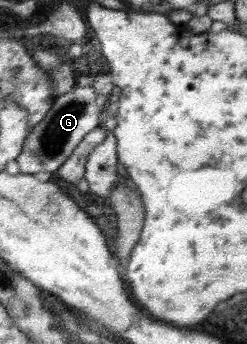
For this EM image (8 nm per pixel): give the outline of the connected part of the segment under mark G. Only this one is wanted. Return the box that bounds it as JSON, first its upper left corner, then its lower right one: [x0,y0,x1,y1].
[18,86,101,177]

